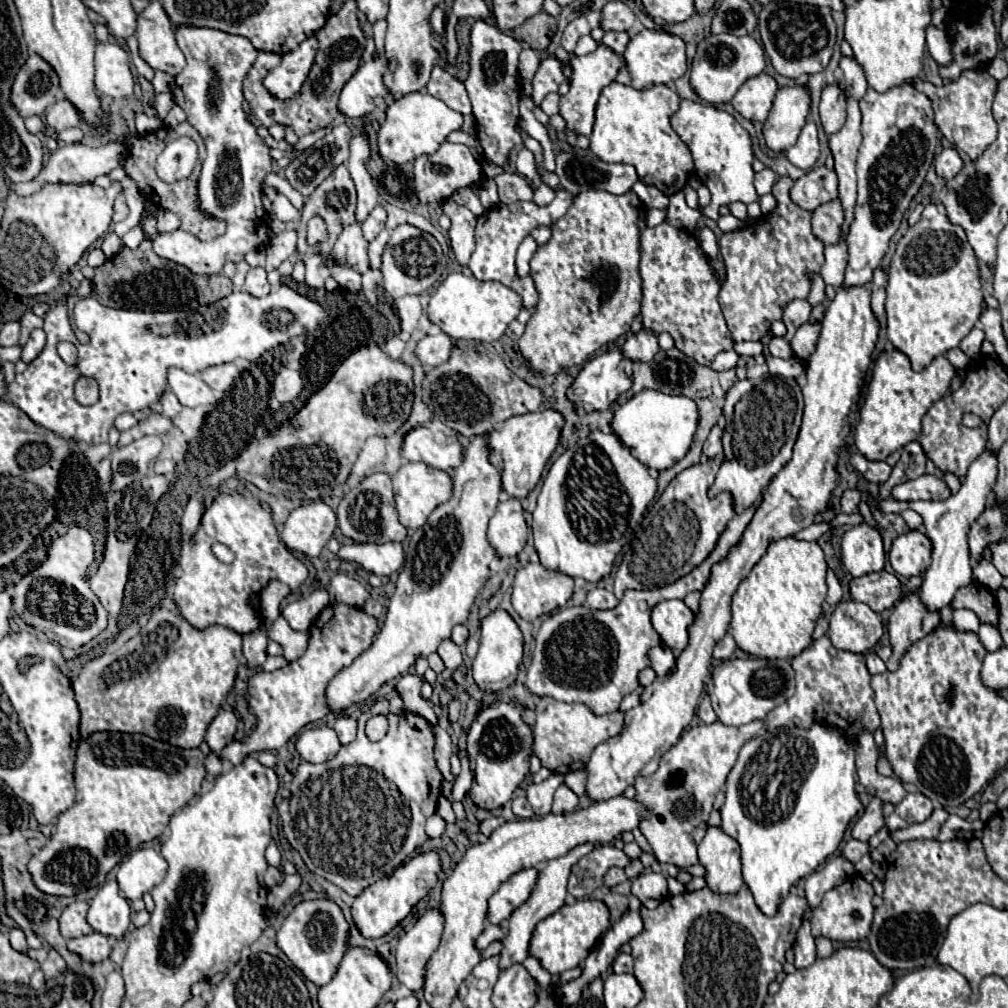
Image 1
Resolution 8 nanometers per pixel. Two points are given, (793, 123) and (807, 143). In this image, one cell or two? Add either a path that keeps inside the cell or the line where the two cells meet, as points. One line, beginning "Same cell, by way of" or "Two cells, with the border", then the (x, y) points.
Two cells, with the border (785, 153), (789, 147), (792, 147), (797, 142), (801, 129), (803, 129), (809, 119)

